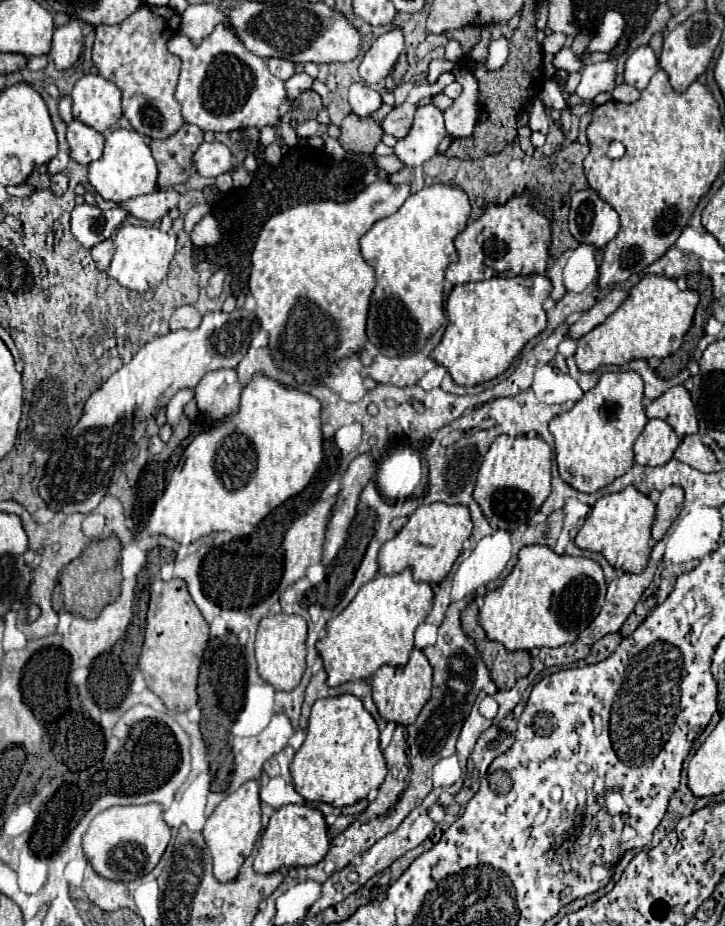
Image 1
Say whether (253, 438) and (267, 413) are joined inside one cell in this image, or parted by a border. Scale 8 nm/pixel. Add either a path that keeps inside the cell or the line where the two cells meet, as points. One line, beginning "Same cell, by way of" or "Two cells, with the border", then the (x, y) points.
Same cell, by way of (258, 422)

